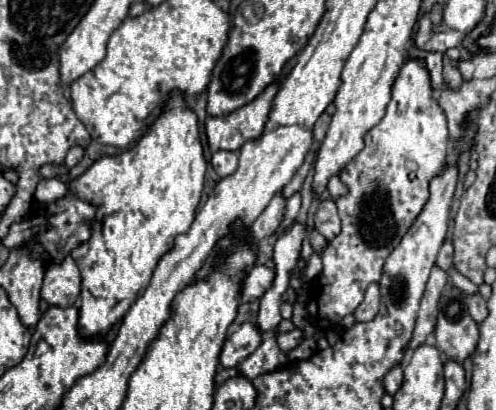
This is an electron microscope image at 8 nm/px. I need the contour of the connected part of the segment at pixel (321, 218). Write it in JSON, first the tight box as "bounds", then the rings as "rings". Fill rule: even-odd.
{"bounds":[314,199,340,241],"rings":[[[332,199],[320,201],[314,223],[316,223],[316,231],[322,233],[328,241],[332,241],[340,233],[340,217],[336,211],[336,203]]]}

